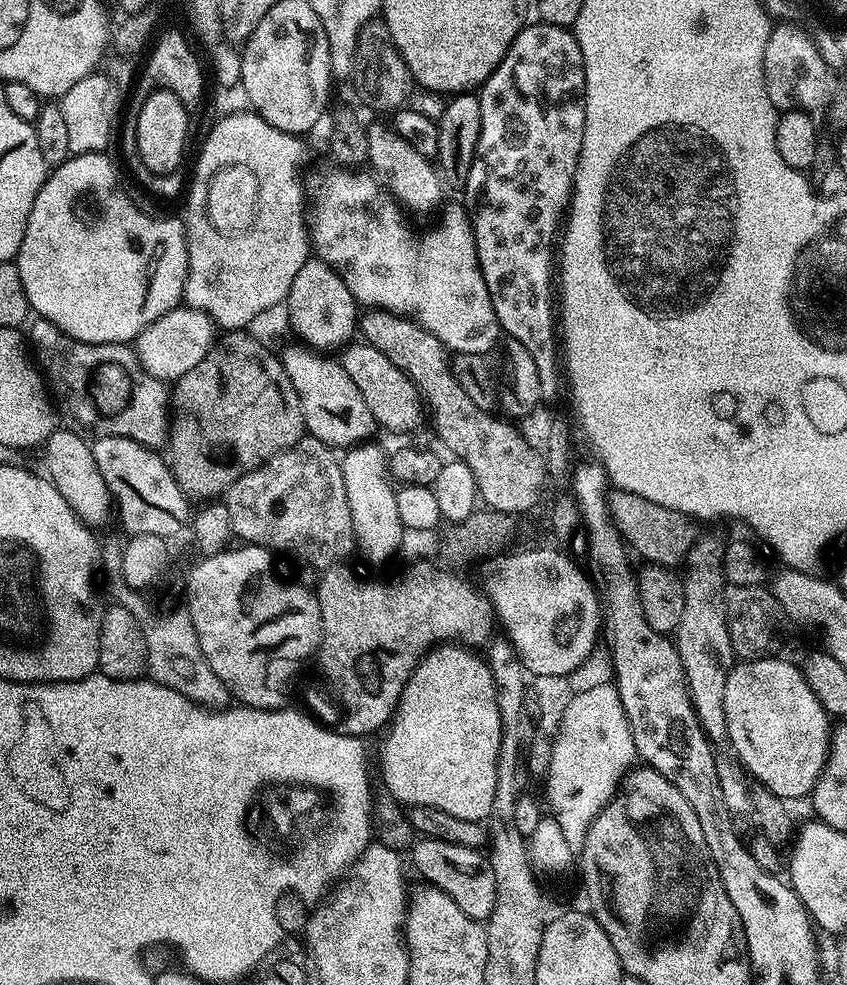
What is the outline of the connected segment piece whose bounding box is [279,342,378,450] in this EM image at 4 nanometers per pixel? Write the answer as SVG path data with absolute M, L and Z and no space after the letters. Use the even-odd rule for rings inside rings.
M295 342L285 352L279 353L284 372L290 378L302 406L302 418L307 435L318 438L323 444L344 450L365 441L372 431L377 431L376 419L366 410L366 401L358 394L358 386L350 374L342 370L339 359L309 350L303 343Z

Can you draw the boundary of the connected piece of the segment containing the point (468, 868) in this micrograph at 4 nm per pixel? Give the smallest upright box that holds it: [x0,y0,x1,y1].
[410,838,495,922]

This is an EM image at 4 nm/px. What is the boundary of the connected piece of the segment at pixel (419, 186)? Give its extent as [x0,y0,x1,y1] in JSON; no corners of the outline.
[367,124,442,212]

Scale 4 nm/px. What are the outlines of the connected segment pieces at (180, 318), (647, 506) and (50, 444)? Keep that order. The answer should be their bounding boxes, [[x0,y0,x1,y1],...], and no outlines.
[[134,306,217,382],[610,490,698,569],[42,430,114,526]]

